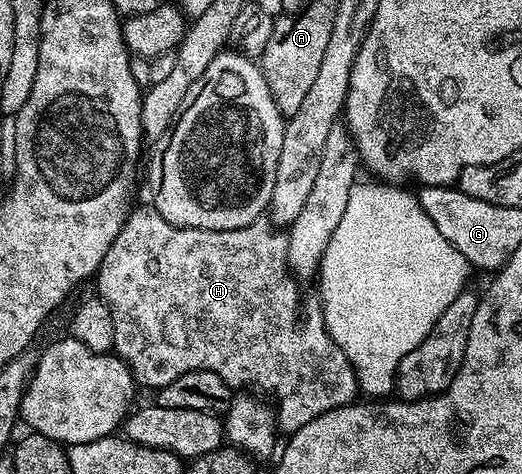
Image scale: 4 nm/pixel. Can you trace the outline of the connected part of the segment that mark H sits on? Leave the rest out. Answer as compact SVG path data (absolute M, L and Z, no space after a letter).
M150 205L143 206L140 210L132 209L127 219L123 222L121 232L117 232L117 240L105 252L105 260L101 260L97 271L99 278L98 297L109 308L109 316L113 316L113 350L118 354L128 368L131 376L140 387L151 386L158 388L177 380L177 376L185 376L185 372L213 372L225 380L225 384L232 391L239 392L242 386L252 386L260 395L268 394L272 398L275 421L284 435L290 436L297 432L309 420L317 420L325 412L333 408L350 406L356 401L360 393L359 381L353 372L353 364L341 352L341 348L332 340L323 322L323 311L318 305L311 306L299 318L299 286L296 275L292 273L287 264L287 235L282 229L276 228L270 221L260 220L249 224L245 228L232 230L202 230L201 228L181 228L169 224L165 216L161 216Z

